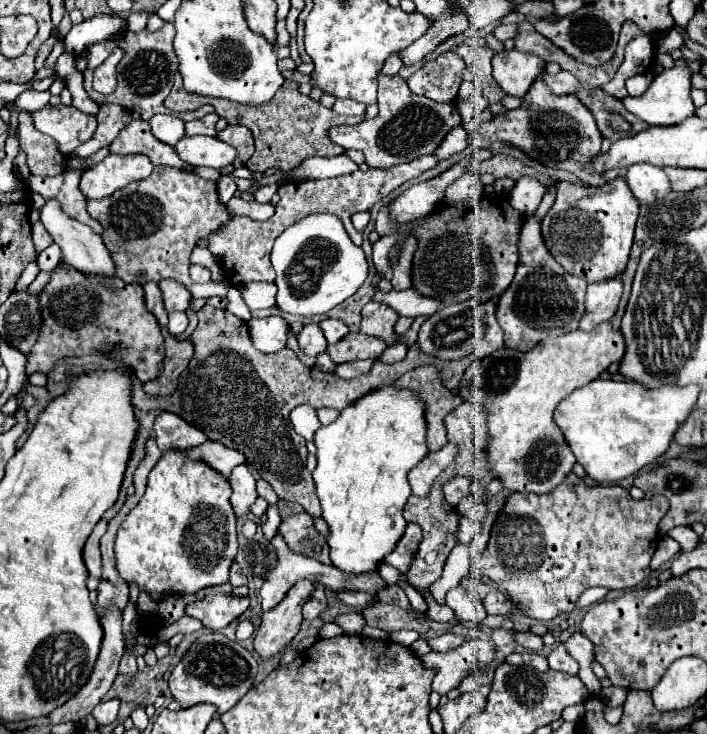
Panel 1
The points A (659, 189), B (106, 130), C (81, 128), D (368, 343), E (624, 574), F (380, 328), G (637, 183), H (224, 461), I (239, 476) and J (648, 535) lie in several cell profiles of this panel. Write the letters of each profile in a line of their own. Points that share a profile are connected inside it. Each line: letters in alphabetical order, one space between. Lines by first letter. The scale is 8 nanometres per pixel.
A G
B
C
D
E J
F
H
I

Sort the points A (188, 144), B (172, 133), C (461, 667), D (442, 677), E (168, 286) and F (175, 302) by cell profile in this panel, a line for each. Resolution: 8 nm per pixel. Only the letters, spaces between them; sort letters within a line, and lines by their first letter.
A
B
C D
E F

